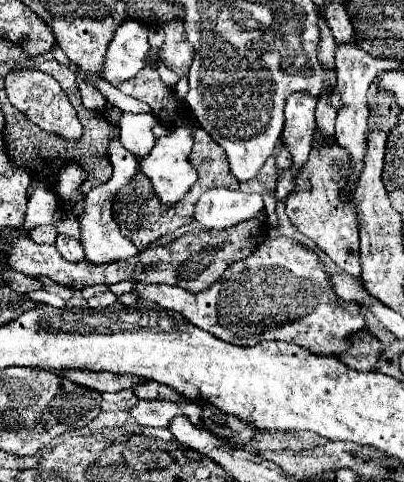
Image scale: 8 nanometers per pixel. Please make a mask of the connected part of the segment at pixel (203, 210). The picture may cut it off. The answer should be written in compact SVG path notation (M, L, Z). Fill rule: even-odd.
M211 188L205 192L205 198L199 198L195 206L195 220L205 228L227 228L257 216L261 210L261 194Z

